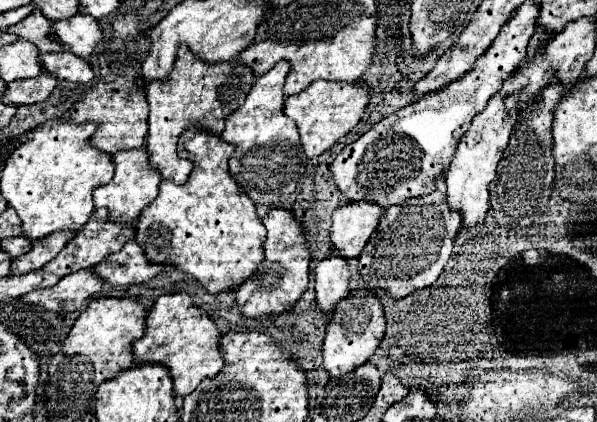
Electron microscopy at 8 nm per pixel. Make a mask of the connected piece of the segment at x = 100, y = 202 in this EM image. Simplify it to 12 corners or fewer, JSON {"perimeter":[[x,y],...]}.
{"perimeter":[[146,148],[116,152],[114,176],[94,188],[94,208],[132,224],[158,196]]}

